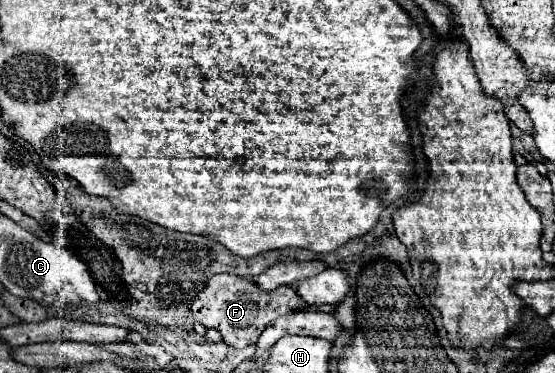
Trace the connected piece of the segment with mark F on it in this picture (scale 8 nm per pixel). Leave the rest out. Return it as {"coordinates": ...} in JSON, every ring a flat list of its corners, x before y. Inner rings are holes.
{"coordinates":[[213,275,205,287,197,293,197,297,191,303,193,317,205,325,213,327,221,333,223,341,231,347,243,349,257,343,257,337,261,331,277,319,277,315,287,315,297,309,301,309,305,303,297,299,295,291,291,287,277,287,275,291,261,291,253,281,241,279,237,275]]}

